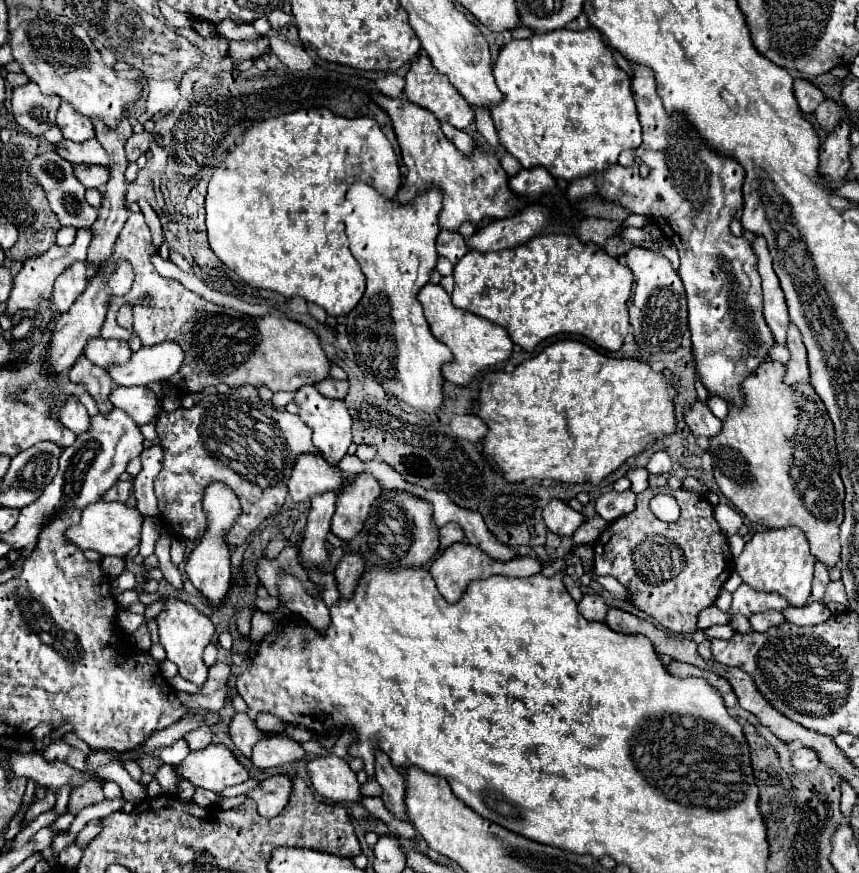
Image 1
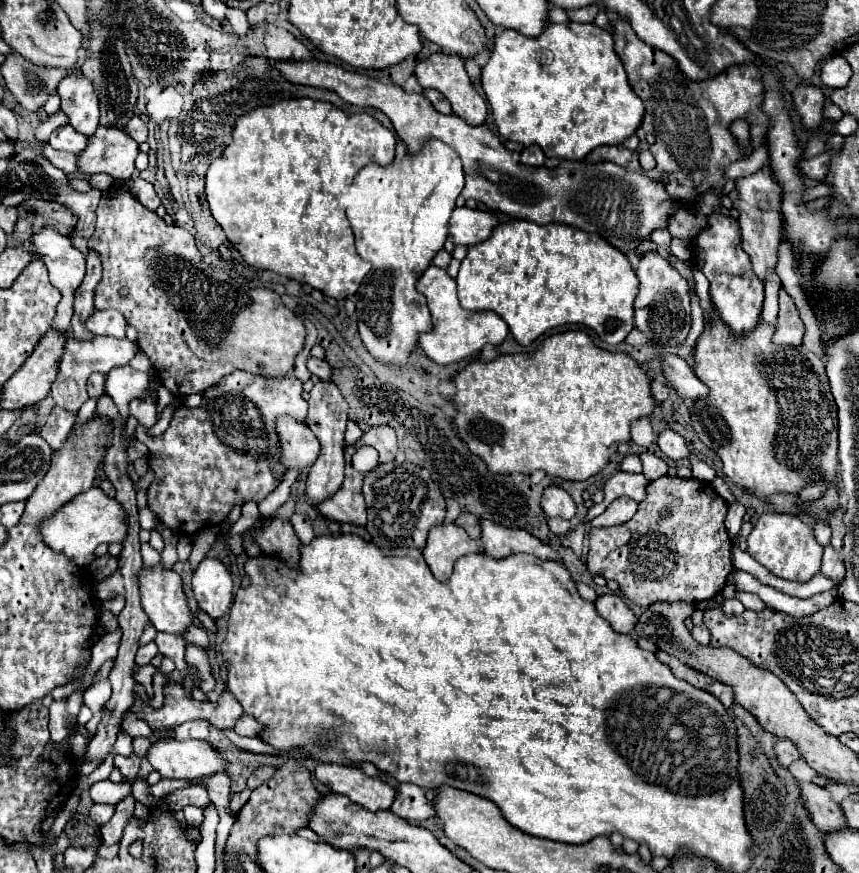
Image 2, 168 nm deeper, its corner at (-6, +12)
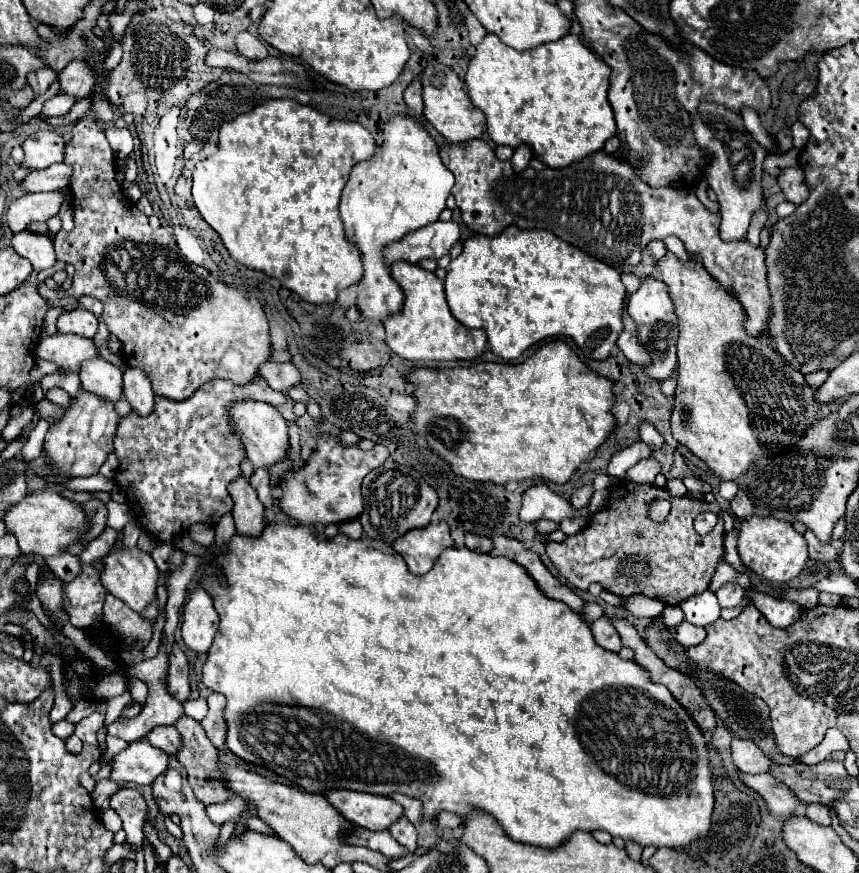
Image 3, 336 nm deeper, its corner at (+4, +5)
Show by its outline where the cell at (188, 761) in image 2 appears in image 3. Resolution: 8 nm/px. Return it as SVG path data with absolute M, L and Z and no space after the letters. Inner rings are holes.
M140 738L118 752L110 760L110 766L110 780L114 782L152 784L156 776L160 776L168 766L168 754L154 748L146 738Z

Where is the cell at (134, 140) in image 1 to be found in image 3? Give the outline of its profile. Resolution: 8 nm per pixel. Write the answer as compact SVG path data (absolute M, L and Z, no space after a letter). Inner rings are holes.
M64 162L52 164L50 168L30 172L30 174L20 182L20 188L24 190L24 194L60 190L60 188L68 186L70 174L72 174L72 168L70 168L68 164L64 164Z

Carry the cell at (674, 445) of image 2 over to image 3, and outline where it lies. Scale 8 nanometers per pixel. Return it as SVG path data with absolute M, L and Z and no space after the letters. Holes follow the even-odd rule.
M642 422L640 426L638 426L638 436L640 436L640 440L642 442L646 442L650 448L654 448L654 450L658 450L662 444L664 444L664 438L658 434L658 430L652 426L652 424L648 424L648 422Z

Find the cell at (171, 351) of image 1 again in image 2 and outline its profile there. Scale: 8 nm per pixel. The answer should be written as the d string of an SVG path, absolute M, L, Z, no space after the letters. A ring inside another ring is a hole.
M94 337L90 341L78 341L72 339L66 343L66 353L62 357L60 363L60 373L56 377L56 381L52 383L52 399L56 401L58 407L76 413L80 409L80 405L84 405L84 401L88 399L86 393L86 381L90 377L90 373L99 372L107 375L115 367L124 367L130 363L130 359L136 357L136 353L140 353L140 347L130 341L130 339L114 339L114 337Z

